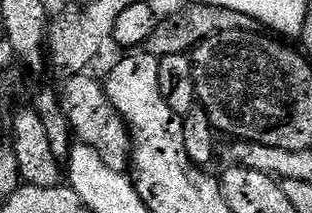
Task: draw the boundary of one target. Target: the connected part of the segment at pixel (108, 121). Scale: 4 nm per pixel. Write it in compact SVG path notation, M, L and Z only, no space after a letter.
M81 74L67 77L65 84L68 85L64 90L62 88L63 110L68 116L75 139L92 147L100 155L102 162L110 166L110 170L124 172L132 159L132 134L116 107L110 102L103 83L99 79L96 81L92 74Z

